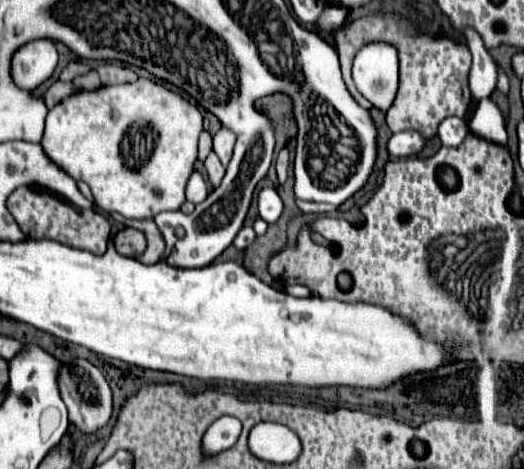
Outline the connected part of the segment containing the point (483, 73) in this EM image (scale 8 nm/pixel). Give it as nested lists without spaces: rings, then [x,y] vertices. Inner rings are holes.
[[[464,28],[466,44],[472,52],[472,70],[470,70],[470,92],[474,98],[486,98],[496,90],[496,62],[484,48],[482,38],[474,28]]]

